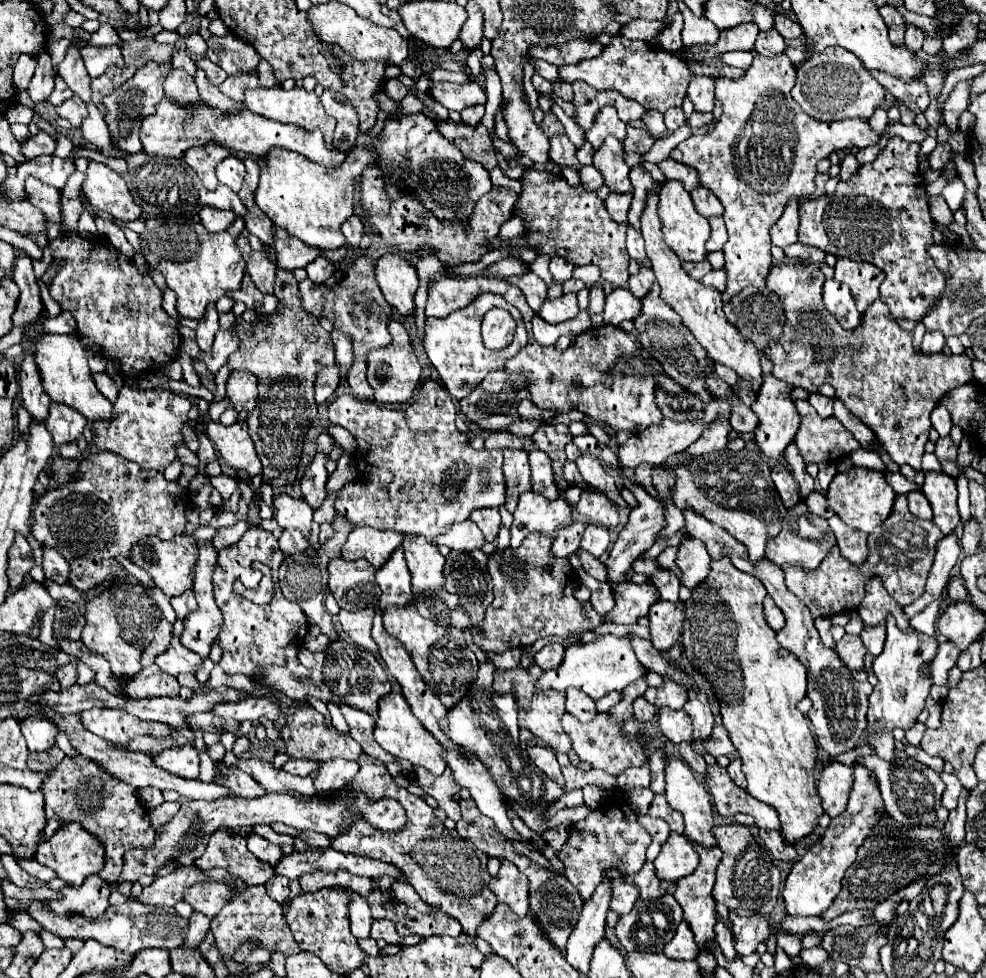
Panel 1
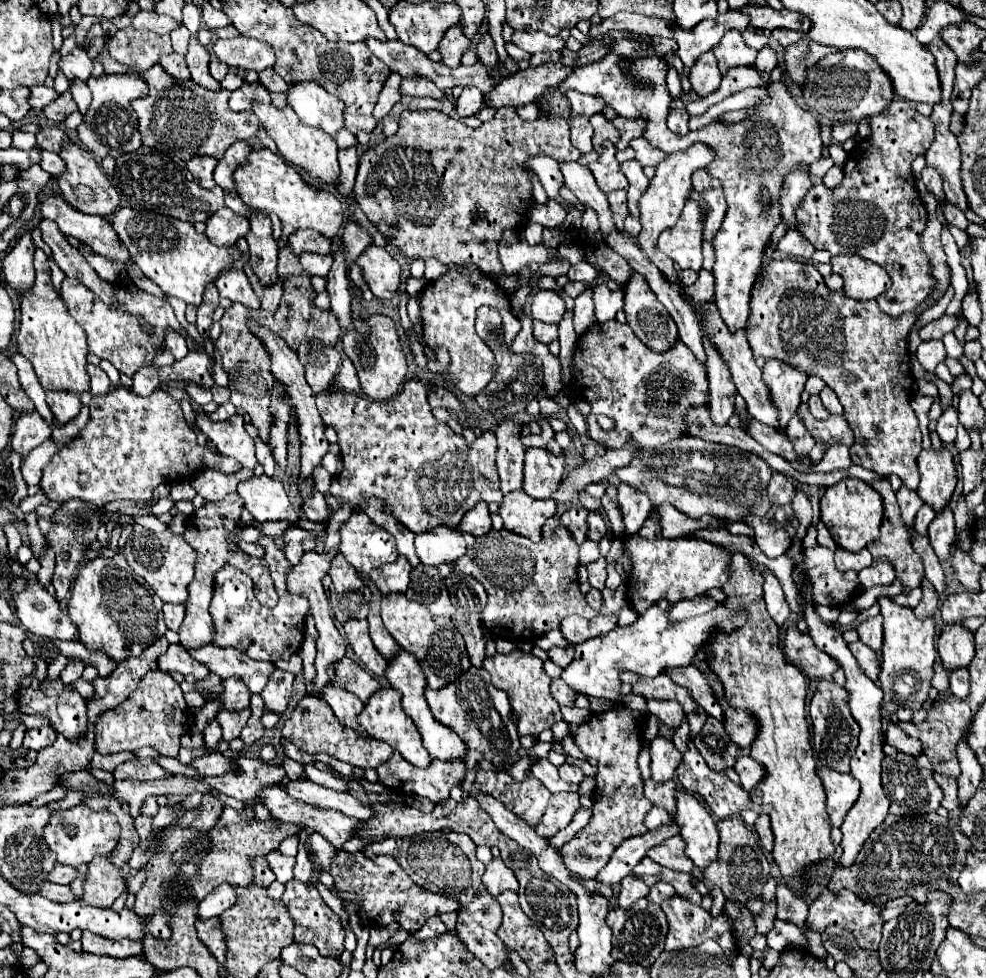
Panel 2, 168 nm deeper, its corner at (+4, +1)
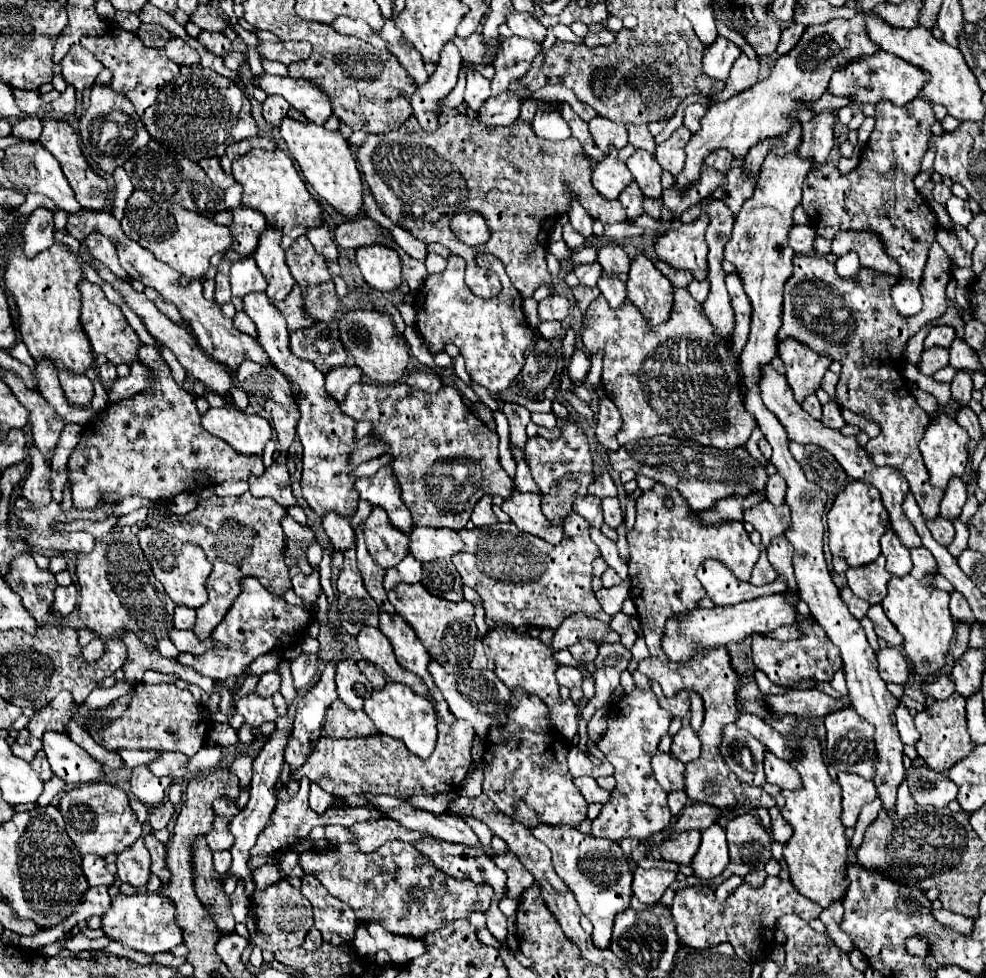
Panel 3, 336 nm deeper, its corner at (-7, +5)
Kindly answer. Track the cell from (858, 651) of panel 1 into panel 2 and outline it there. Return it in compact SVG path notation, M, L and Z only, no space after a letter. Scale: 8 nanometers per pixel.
M854 641L854 643L848 643L848 649L852 651L852 655L856 657L860 669L872 679L876 681L878 679L878 673L880 673L880 665L878 665L878 655L868 647L864 645L862 641Z

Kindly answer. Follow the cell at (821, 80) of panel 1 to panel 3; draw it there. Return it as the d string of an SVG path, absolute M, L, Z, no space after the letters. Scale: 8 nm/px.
M879 51L871 57L857 59L853 63L849 63L847 67L835 71L827 91L831 95L853 97L853 101L859 103L859 105L865 105L865 103L877 105L883 99L889 99L895 105L905 105L921 93L925 83L927 83L927 73L923 73L923 69L919 69L917 65L911 65L911 63L887 53L887 51Z

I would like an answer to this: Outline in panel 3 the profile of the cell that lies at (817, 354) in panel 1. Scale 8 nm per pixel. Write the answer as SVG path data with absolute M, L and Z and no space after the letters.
M939 243L931 245L923 281L919 285L923 309L913 317L901 315L891 301L891 289L899 283L899 275L875 273L861 267L853 277L839 277L833 263L815 255L795 255L793 267L793 277L785 287L779 341L785 337L795 337L813 351L827 353L831 359L841 363L835 401L843 409L861 413L881 425L881 435L865 445L869 457L875 465L893 465L901 469L909 481L911 493L921 507L923 517L933 521L939 515L943 489L931 487L927 467L919 453L919 441L929 425L929 415L917 405L915 397L907 389L907 381L901 373L905 359L901 355L907 341L921 327L939 319L947 311L945 285L951 279L949 255Z

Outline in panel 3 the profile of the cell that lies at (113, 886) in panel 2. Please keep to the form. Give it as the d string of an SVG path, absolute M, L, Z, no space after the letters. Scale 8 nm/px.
M141 837L131 847L127 847L123 853L119 853L117 877L123 883L129 883L133 887L135 885L145 885L149 881L149 873L151 873L149 865L151 865L149 851L147 851L145 841Z

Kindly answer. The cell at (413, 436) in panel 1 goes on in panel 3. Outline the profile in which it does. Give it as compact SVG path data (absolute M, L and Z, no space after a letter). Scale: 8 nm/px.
M369 381L355 383L347 391L347 405L341 403L341 411L355 421L371 421L375 425L373 433L379 439L389 441L389 453L395 455L391 461L391 469L395 471L401 485L401 499L413 515L413 523L417 527L449 527L459 531L467 525L475 503L483 495L501 495L503 499L511 497L513 481L507 477L499 463L499 437L489 431L477 415L463 405L461 395L455 387L443 385L437 393L415 391L403 383L399 385L371 385Z

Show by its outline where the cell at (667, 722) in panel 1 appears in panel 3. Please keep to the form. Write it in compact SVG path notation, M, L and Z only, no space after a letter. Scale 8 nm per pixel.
M651 681L651 689L653 689L653 693L657 695L659 705L661 705L665 711L669 711L673 717L681 717L681 719L683 719L683 717L689 713L691 705L689 705L689 693L687 693L687 691L677 691L671 699L667 699L657 683Z

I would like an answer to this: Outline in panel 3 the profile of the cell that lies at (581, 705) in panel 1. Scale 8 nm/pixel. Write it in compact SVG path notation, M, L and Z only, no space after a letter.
M559 665L559 667L557 667L557 681L559 681L559 685L565 685L565 687L569 687L569 689L581 687L583 673L581 673L577 667Z

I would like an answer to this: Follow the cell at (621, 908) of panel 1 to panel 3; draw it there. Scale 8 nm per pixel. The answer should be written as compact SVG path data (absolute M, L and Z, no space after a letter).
M635 869L633 891L641 903L657 903L665 889L675 881L675 871L661 871L661 869Z

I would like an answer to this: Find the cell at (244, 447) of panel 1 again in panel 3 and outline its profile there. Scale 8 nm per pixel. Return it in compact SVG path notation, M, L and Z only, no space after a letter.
M233 403L219 409L209 407L209 411L201 417L201 425L243 455L263 453L265 443L271 439L271 425L265 419L245 415Z

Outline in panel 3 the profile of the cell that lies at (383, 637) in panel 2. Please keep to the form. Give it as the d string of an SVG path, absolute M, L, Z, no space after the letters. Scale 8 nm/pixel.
M359 523L359 527L355 529L357 533L357 561L359 561L359 571L363 575L363 581L365 581L365 589L369 591L369 595L375 599L375 603L385 609L387 613L393 613L393 605L387 601L387 591L383 589L381 581L385 577L385 569L379 567L371 555L367 553L367 547L365 547L365 539L363 539L363 523Z

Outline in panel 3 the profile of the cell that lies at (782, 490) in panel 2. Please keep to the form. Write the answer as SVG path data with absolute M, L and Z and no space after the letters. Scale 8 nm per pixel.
M779 473L767 481L767 501L773 505L781 505L785 501L785 479Z

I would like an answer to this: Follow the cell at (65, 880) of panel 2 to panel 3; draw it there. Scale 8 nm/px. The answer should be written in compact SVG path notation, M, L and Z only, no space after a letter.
M83 855L83 873L91 887L95 885L113 885L115 877L105 869L105 859L95 855Z

